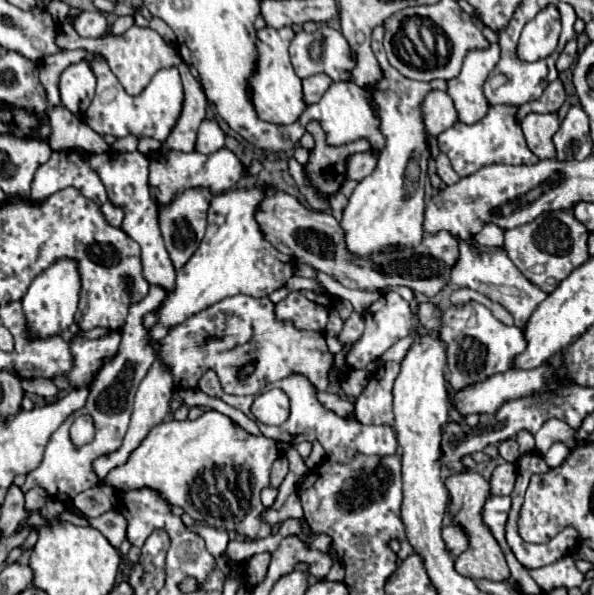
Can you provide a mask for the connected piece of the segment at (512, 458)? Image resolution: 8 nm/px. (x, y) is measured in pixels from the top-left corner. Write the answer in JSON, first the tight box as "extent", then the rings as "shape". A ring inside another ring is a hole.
{"extent":[498,440,520,464],"shape":[[[504,440],[504,442],[500,442],[500,446],[498,446],[498,454],[500,454],[506,462],[512,462],[512,464],[514,464],[514,462],[518,460],[518,456],[520,456],[516,440]]]}

